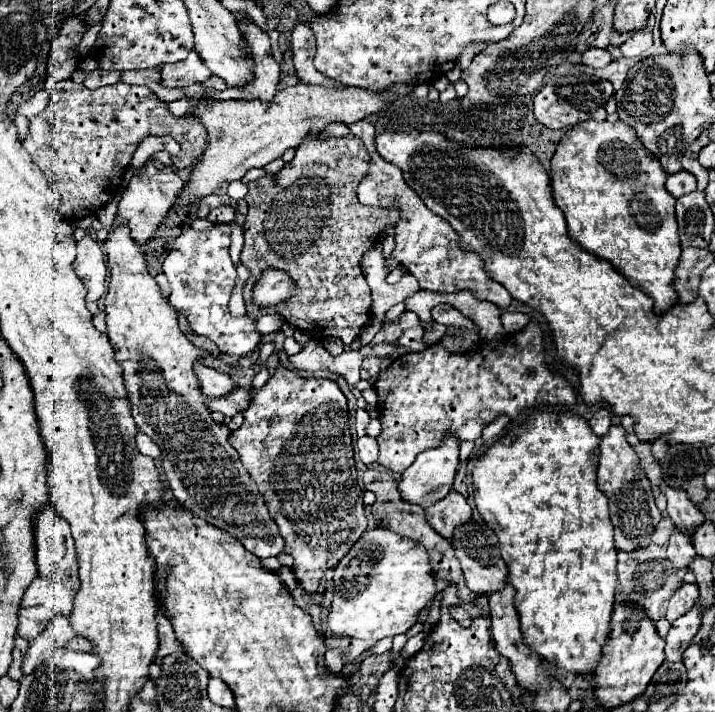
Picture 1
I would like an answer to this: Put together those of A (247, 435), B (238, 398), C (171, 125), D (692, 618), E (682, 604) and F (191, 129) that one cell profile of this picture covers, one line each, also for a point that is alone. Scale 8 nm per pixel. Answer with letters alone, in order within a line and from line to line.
A
B
C F
D
E

